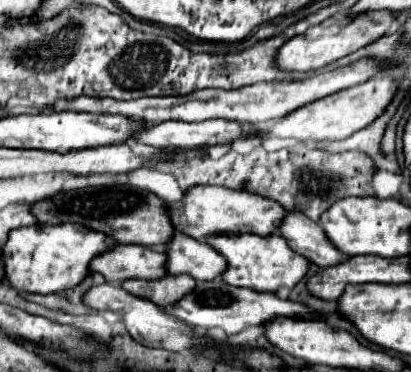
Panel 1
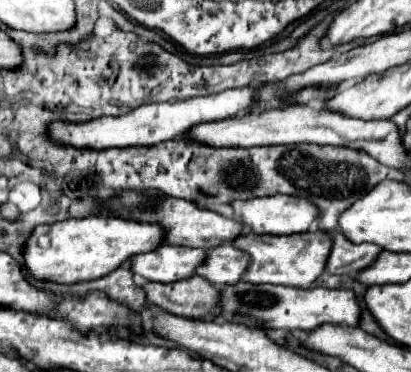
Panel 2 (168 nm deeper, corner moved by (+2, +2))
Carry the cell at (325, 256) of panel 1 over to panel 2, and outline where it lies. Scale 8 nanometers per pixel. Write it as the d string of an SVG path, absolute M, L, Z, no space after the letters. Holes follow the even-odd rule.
M338 230L328 234L334 240L332 252L326 260L326 272L330 274L354 276L356 272L360 272L360 268L366 268L366 264L370 264L370 260L374 260L378 252L382 252L382 248L376 248L374 244L348 244L348 240L344 240L342 232Z

